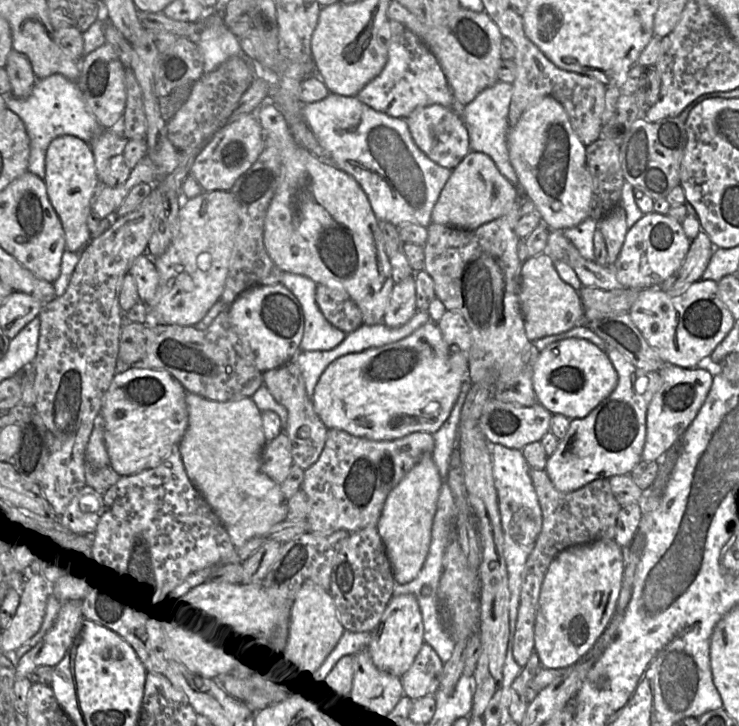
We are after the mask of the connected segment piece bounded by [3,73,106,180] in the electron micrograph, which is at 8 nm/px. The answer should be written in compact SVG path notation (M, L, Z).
M56 73L38 79L31 94L26 98L16 98L11 93L3 94L6 107L23 121L30 139L28 171L44 180L47 149L55 138L72 135L90 144L103 130L93 115L87 112L77 82Z

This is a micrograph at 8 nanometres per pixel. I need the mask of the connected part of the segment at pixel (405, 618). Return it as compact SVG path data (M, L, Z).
M411 594L392 596L379 622L370 633L366 651L375 667L401 678L424 643L422 617L416 598Z

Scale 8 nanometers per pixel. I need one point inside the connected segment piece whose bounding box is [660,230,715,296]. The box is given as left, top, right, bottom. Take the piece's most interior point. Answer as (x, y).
(701, 250)

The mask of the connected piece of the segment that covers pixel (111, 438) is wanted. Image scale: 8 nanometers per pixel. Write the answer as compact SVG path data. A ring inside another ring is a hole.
M135 364L129 367L128 369L126 369L125 371L116 372L109 386L109 389L103 399L103 403L100 411L100 414L104 418L104 442L105 442L107 454L109 457L109 466L116 473L118 473L121 477L126 477L126 476L140 473L147 469L155 468L169 455L174 445L180 444L187 430L188 420L189 420L187 404L186 404L186 395L187 395L187 391L181 385L181 383L177 381L175 378L173 378L165 370L151 369L142 364Z

